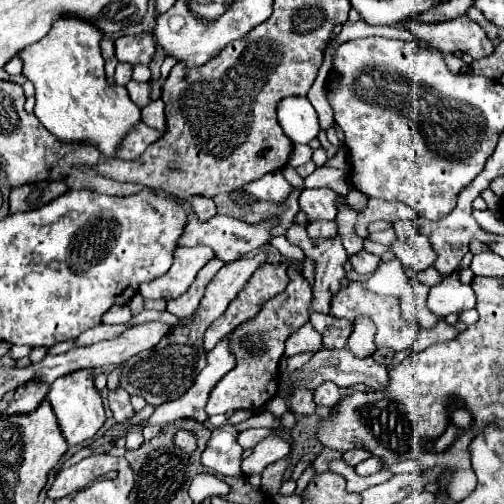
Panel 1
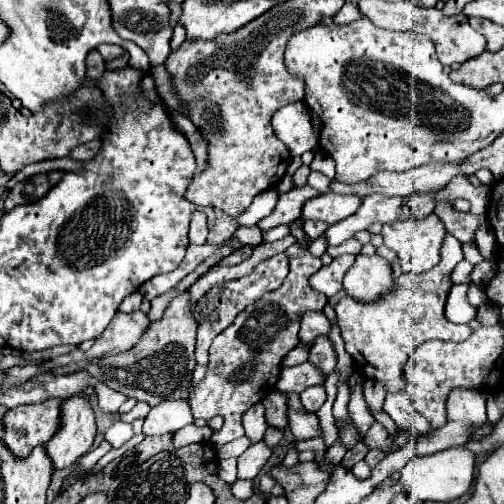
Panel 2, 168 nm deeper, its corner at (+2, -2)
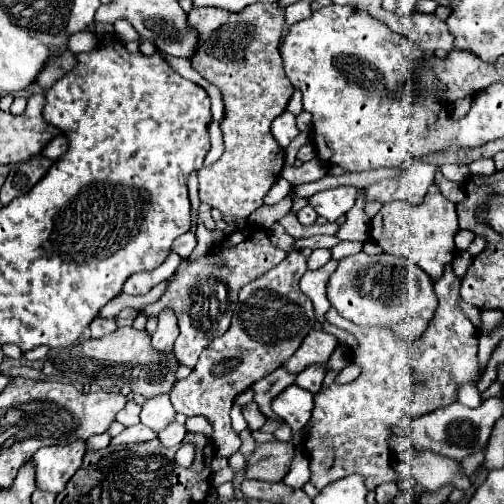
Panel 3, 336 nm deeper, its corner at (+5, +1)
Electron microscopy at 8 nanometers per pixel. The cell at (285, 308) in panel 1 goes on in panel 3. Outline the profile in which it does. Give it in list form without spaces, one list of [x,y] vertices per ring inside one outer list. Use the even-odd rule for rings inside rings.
[[[275,223],[269,235],[275,247],[287,251],[287,257],[275,269],[263,275],[263,279],[255,279],[243,287],[227,333],[213,339],[203,349],[191,375],[177,381],[175,389],[171,391],[171,403],[177,413],[187,417],[203,415],[213,423],[213,443],[217,453],[223,457],[229,457],[241,445],[239,433],[235,433],[231,427],[231,407],[235,397],[281,367],[283,361],[289,359],[295,349],[299,349],[301,341],[315,323],[313,301],[299,289],[299,279],[307,271],[307,259],[295,247],[295,239],[285,233],[281,223]]]

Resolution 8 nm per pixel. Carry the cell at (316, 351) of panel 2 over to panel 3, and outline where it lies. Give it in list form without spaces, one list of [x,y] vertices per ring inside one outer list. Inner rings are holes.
[[[309,365],[305,371],[301,371],[295,379],[295,383],[299,387],[305,387],[307,391],[313,391],[313,393],[319,393],[321,391],[321,383],[327,375],[327,369],[323,365]]]

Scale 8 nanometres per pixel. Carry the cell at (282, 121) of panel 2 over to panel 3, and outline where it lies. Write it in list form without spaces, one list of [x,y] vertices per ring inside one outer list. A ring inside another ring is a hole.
[[[283,111],[271,125],[271,131],[273,131],[273,137],[277,139],[277,143],[281,147],[287,147],[301,131],[297,127],[297,117],[291,113],[291,111]]]

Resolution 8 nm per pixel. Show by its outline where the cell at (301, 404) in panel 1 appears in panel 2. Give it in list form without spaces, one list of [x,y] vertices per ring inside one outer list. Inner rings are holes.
[[[278,390],[270,392],[264,400],[264,418],[266,418],[266,424],[268,426],[274,426],[278,430],[284,430],[286,428],[286,396],[280,394]]]

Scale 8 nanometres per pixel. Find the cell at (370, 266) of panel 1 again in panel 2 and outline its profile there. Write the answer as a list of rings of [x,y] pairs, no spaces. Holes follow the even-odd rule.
[[[356,256],[354,266],[344,276],[346,296],[358,302],[376,302],[394,288],[394,276],[388,260],[382,256]]]

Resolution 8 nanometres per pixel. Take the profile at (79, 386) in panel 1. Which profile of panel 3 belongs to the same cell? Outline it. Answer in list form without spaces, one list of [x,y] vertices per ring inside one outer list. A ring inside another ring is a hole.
[[[77,439],[67,445],[43,447],[33,455],[37,487],[61,493],[73,473],[81,467],[85,455],[85,441]]]

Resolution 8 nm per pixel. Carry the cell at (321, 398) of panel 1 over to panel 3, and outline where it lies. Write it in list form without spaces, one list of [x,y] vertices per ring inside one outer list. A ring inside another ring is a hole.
[[[297,383],[289,385],[273,403],[273,411],[285,419],[285,423],[293,429],[293,433],[299,433],[299,429],[307,423],[313,411],[313,393],[299,387]]]

